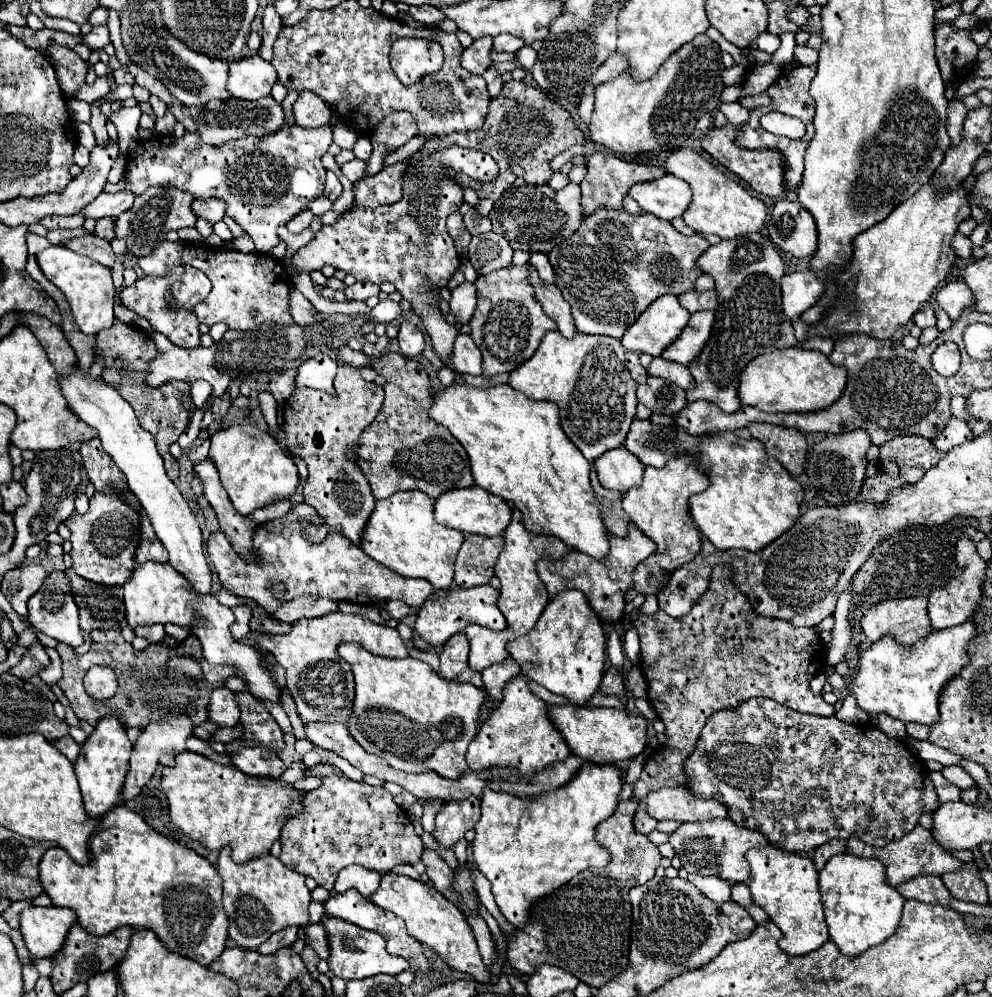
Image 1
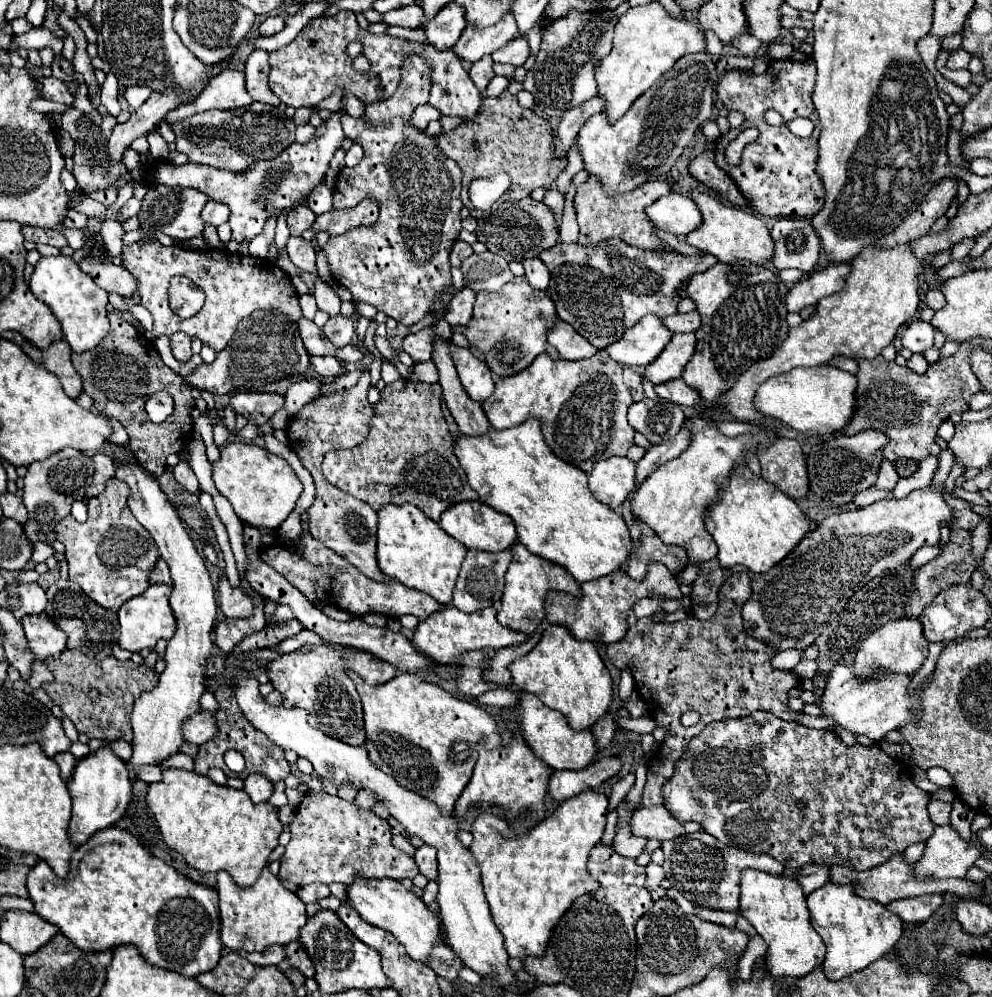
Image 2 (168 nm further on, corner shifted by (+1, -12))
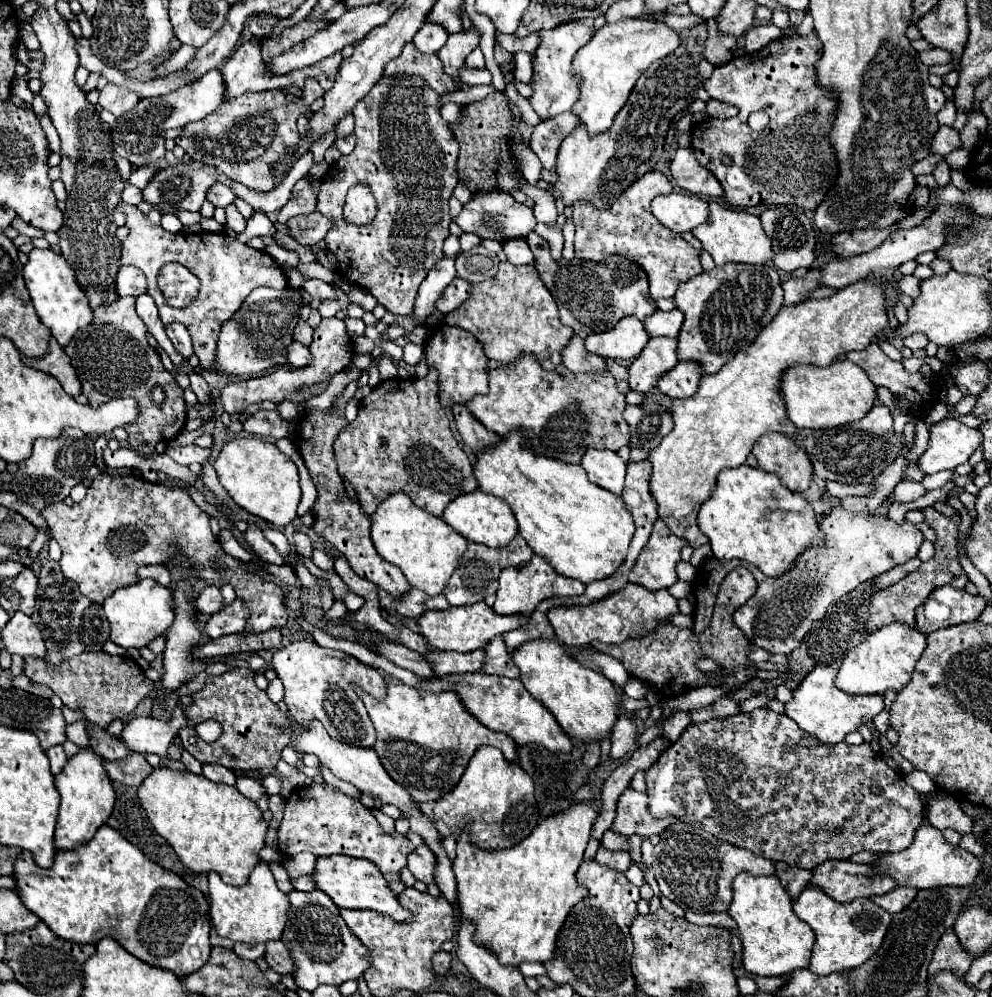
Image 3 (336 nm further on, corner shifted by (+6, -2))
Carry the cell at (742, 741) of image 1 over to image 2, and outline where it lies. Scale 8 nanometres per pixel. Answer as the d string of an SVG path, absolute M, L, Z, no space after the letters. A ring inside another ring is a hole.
M755 712L751 716L739 718L739 720L721 720L721 722L711 722L707 728L689 742L687 750L683 752L681 760L675 764L675 774L665 782L663 786L663 806L667 806L669 814L675 816L681 822L697 822L701 828L717 838L719 842L735 848L743 848L747 852L763 852L779 860L785 868L801 868L805 864L821 864L821 866L849 866L855 870L869 870L873 866L879 866L887 862L891 856L903 854L909 844L915 842L925 842L935 826L931 824L931 818L927 814L927 804L929 804L929 794L917 788L909 776L907 766L901 760L889 758L881 746L861 746L855 744L853 748L845 746L831 730L813 730L805 728L797 722L783 722L771 712Z

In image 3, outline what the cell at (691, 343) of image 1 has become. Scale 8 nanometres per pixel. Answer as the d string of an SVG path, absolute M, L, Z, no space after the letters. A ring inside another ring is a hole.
M650 338L648 346L642 350L642 354L632 362L630 370L630 388L638 392L650 392L658 378L668 372L676 362L676 344L678 338Z

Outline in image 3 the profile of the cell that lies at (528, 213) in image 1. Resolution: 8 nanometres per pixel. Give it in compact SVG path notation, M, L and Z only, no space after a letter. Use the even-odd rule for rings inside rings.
M488 192L488 194L476 194L460 212L458 218L454 218L454 222L470 234L476 234L480 238L490 238L490 240L498 240L498 242L506 242L506 240L516 240L516 238L526 238L534 226L536 226L536 218L532 214L532 208L526 204L518 204L508 192Z

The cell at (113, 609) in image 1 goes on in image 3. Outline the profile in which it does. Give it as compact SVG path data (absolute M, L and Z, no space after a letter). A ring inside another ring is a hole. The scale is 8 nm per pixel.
M46 560L42 564L32 620L42 628L42 636L46 640L46 660L50 664L60 664L62 660L82 652L98 652L110 636L110 624L106 622L102 606L78 592L78 584L70 582L62 574L60 564L54 560Z

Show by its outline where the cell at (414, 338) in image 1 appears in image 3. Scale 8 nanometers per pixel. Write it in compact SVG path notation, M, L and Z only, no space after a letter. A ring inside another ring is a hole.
M442 258L438 264L430 268L430 274L422 282L418 296L416 296L416 306L412 312L412 318L416 326L424 326L428 316L436 310L436 300L442 296L444 288L456 278L456 268L454 268L454 258Z

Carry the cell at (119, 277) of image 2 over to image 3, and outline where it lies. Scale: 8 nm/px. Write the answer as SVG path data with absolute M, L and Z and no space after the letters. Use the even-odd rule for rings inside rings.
M120 266L116 274L116 294L118 296L140 296L146 292L146 278L134 266Z

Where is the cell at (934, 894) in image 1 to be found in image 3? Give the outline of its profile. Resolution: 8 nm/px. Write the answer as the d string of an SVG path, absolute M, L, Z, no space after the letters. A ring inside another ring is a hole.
M900 886L884 896L874 896L872 900L878 902L878 906L882 906L886 912L890 914L896 914L896 912L902 912L914 898L916 898L918 890L916 888L910 888L910 886Z

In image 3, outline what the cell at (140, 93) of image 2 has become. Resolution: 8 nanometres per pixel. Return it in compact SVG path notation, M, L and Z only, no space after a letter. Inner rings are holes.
M182 45L169 60L155 69L156 77L164 77L170 73L182 70L196 53L196 48Z

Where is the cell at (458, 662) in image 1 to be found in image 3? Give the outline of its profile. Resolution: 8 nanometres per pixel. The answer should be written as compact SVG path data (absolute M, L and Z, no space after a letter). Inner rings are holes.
M496 636L496 638L484 648L484 652L486 652L484 664L482 664L482 672L484 672L484 674L518 678L516 666L514 666L512 658L508 656L508 652L506 652L506 648L504 648L502 636Z

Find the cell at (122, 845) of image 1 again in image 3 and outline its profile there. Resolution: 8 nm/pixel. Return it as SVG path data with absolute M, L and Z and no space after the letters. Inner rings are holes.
M102 824L94 838L78 844L74 850L60 850L52 868L40 868L30 852L22 852L14 862L16 892L24 906L34 912L48 928L70 942L96 944L102 938L114 938L124 950L144 960L150 966L158 966L178 974L180 978L202 968L210 958L210 916L208 898L188 886L178 874L164 870L142 854L140 848L130 844L118 830Z

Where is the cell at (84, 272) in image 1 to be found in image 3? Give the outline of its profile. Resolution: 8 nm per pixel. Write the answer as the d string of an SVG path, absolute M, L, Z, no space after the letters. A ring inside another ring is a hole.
M34 248L28 254L28 264L24 266L24 282L34 302L38 318L50 328L52 336L58 340L60 346L66 346L80 328L92 322L94 310L88 304L86 292L82 290L82 286L78 286L72 266L66 264L66 258L62 258L62 254Z

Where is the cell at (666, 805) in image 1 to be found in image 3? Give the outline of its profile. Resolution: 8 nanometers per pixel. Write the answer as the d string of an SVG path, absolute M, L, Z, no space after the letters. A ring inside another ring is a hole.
M626 788L624 794L618 798L618 810L614 820L614 832L622 836L640 834L640 836L652 836L662 834L670 824L674 824L678 818L654 818L648 812L648 796L646 792L636 792L634 788Z

